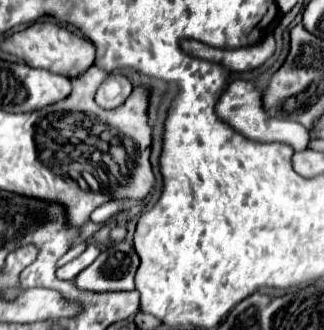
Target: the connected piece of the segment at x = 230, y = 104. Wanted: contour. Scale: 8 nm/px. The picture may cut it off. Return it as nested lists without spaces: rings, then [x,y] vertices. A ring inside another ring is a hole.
[[[232,80],[228,84],[226,94],[222,94],[224,98],[220,98],[220,104],[216,106],[218,116],[224,122],[230,122],[230,126],[236,126],[238,132],[242,132],[244,136],[248,136],[250,140],[260,140],[260,142],[284,142],[290,144],[296,152],[308,148],[306,146],[306,128],[288,120],[276,120],[270,118],[270,114],[264,110],[264,90],[258,88],[254,82],[248,80]]]

